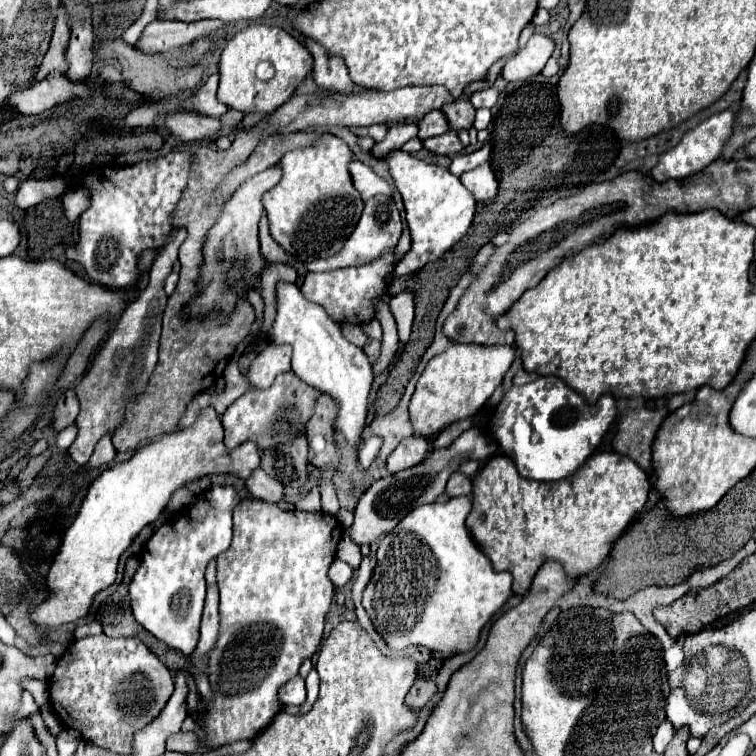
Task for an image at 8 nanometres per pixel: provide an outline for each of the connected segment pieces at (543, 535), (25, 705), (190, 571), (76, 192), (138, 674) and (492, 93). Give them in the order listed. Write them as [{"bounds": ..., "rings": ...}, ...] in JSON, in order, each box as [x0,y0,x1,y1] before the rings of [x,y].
[{"bounds":[467,453,649,595],"rings":[[[597,453],[589,457],[573,475],[559,481],[531,481],[521,479],[513,461],[505,455],[493,457],[483,469],[481,475],[473,479],[473,509],[467,517],[467,531],[479,545],[479,549],[489,557],[495,571],[509,571],[513,575],[513,593],[525,595],[545,561],[557,561],[565,569],[567,577],[581,577],[595,571],[605,557],[609,555],[613,543],[629,527],[633,517],[637,517],[649,495],[649,477],[647,473],[625,455],[617,453]]]},{"bounds":[17,691,39,717],"rings":[[[23,691],[21,709],[17,711],[17,717],[27,717],[27,715],[33,715],[33,713],[37,713],[37,711],[39,711],[39,707],[37,707],[37,703],[33,701],[31,693],[29,693],[29,691]]]},{"bounds":[129,487,239,655],"rings":[[[211,487],[201,495],[193,509],[181,509],[175,519],[159,527],[147,541],[141,565],[129,585],[131,611],[137,623],[185,655],[191,655],[199,641],[199,623],[205,601],[205,567],[209,559],[229,547],[233,536],[233,507],[237,503],[239,495],[233,487]]]},{"bounds":[63,189,89,221],"rings":[[[73,189],[67,191],[63,197],[65,213],[69,221],[75,221],[87,207],[89,207],[89,191],[87,189]]]},{"bounds":[49,635,173,755],"rings":[[[93,635],[71,643],[49,681],[51,707],[63,727],[77,729],[85,741],[129,755],[133,733],[151,723],[173,693],[169,669],[137,639]]]},{"bounds":[471,87,499,109],"rings":[[[489,87],[489,89],[477,91],[477,93],[471,97],[471,103],[473,103],[475,109],[479,109],[479,107],[491,109],[491,107],[497,103],[497,97],[499,97],[499,91],[497,91],[495,87]]]}]

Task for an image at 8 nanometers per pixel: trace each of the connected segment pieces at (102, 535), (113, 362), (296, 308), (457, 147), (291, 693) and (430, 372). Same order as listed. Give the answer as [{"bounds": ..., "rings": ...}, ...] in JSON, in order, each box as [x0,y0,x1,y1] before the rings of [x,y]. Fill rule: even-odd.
[{"bounds":[31,405,259,627],"rings":[[[209,405],[199,413],[199,417],[195,419],[193,425],[189,425],[185,429],[177,429],[173,433],[167,433],[167,435],[151,441],[149,445],[137,449],[137,453],[129,461],[123,461],[123,463],[113,465],[111,469],[105,469],[91,483],[87,497],[79,509],[79,515],[73,521],[73,525],[65,531],[59,553],[53,559],[53,565],[47,575],[53,595],[45,603],[41,603],[39,607],[35,607],[31,611],[31,619],[39,627],[59,627],[63,623],[71,623],[71,621],[77,621],[79,617],[85,617],[95,593],[99,593],[101,589],[107,589],[115,581],[117,563],[119,563],[119,557],[123,555],[123,551],[133,543],[133,539],[139,535],[139,531],[143,527],[155,523],[161,517],[165,505],[169,503],[171,495],[177,489],[181,489],[187,483],[197,481],[205,475],[237,475],[239,479],[247,479],[249,471],[253,471],[257,467],[259,467],[257,445],[253,441],[245,441],[235,449],[227,449],[223,443],[219,415]]]},{"bounds":[69,229,187,465],"rings":[[[177,229],[173,241],[167,243],[159,251],[159,255],[153,261],[151,271],[149,271],[147,289],[133,303],[127,305],[121,319],[115,323],[115,329],[111,331],[111,335],[103,343],[103,347],[97,355],[97,359],[93,361],[91,369],[83,375],[83,379],[75,387],[77,397],[81,401],[81,413],[75,421],[75,425],[79,427],[79,433],[77,433],[77,439],[73,441],[73,445],[69,447],[69,455],[79,465],[89,461],[97,441],[107,431],[115,431],[115,427],[121,425],[123,409],[125,409],[127,401],[131,397],[135,397],[137,393],[141,393],[147,385],[147,379],[149,379],[149,375],[151,375],[151,371],[157,363],[161,317],[163,317],[163,311],[165,311],[165,305],[167,305],[167,295],[163,291],[163,281],[171,273],[171,265],[177,259],[177,249],[183,243],[185,235],[187,235],[185,229]],[[153,325],[155,325],[155,335],[151,333]]]},{"bounds":[271,285,373,447],"rings":[[[277,285],[277,315],[271,329],[275,343],[289,343],[293,347],[293,373],[315,387],[323,395],[329,395],[337,403],[337,417],[333,421],[335,433],[341,433],[347,445],[359,447],[363,443],[365,427],[365,403],[373,383],[373,371],[363,349],[349,343],[323,307],[307,301],[297,285]]]},{"bounds":[423,131,463,155],"rings":[[[447,131],[441,137],[425,139],[423,147],[433,153],[439,153],[439,155],[457,155],[463,151],[463,145],[461,145],[457,133],[453,133],[453,131]]]},{"bounds":[279,677,307,705],"rings":[[[293,677],[289,683],[285,683],[285,687],[281,687],[279,691],[281,695],[281,703],[283,705],[301,705],[307,697],[307,689],[305,689],[305,679],[303,677]]]},{"bounds":[411,343,515,435],"rings":[[[455,343],[435,355],[427,363],[427,383],[419,383],[417,397],[411,399],[411,419],[417,435],[435,435],[449,423],[473,415],[501,385],[503,375],[515,359],[515,347],[511,345],[475,345]]]}]

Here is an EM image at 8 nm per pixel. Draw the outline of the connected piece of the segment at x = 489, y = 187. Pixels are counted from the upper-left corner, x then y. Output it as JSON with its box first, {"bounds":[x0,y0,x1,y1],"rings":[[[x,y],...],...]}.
{"bounds":[461,163,497,201],"rings":[[[483,163],[471,171],[465,171],[461,175],[461,183],[473,193],[477,201],[489,201],[491,197],[497,195],[497,179],[489,163]]]}

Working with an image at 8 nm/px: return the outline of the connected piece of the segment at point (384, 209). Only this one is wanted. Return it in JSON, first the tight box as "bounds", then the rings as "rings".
{"bounds":[307,195,401,271],"rings":[[[377,195],[373,199],[369,199],[365,203],[365,209],[363,209],[363,215],[355,227],[355,231],[349,235],[349,239],[345,241],[343,249],[329,257],[329,259],[317,259],[313,263],[307,265],[307,271],[333,271],[333,269],[339,269],[339,267],[351,267],[351,265],[365,265],[365,263],[371,263],[375,259],[379,259],[385,251],[393,249],[401,237],[401,219],[399,219],[399,211],[393,203],[393,199],[389,197],[383,197],[383,195]]]}

